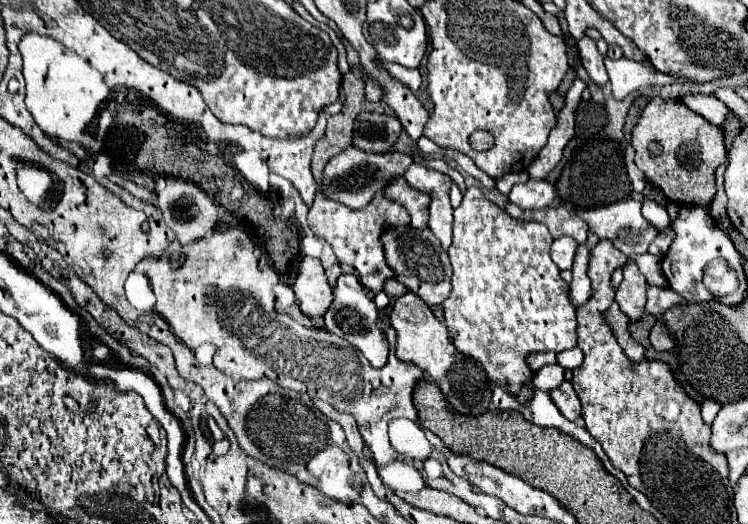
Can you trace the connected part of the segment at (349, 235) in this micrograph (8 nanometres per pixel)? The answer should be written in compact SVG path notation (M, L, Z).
M377 193L365 209L355 211L355 209L349 209L349 207L337 203L337 201L329 201L323 195L317 195L313 207L309 209L307 221L309 221L309 229L333 247L337 261L355 267L359 271L361 283L367 289L373 289L373 293L379 293L383 281L393 277L393 271L385 263L383 245L379 241L379 235L381 235L383 225L389 225L389 223L391 225L405 225L405 223L409 223L409 215L399 203L393 203L393 201L385 199L383 193Z

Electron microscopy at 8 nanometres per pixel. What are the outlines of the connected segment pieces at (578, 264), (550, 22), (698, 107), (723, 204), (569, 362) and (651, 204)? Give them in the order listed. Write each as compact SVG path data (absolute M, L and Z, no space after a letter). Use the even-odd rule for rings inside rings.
M589 231L589 235L587 235L587 241L583 243L583 245L579 245L579 249L577 249L577 255L575 255L575 265L573 265L573 281L571 281L571 291L569 291L569 295L571 295L571 301L573 301L573 305L575 307L581 307L581 305L585 305L585 301L589 301L589 297L591 297L591 281L589 281L589 277L587 277L587 261L589 261L589 251L597 245L597 237L595 237L595 233L591 233Z
M539 11L539 17L543 19L543 25L547 27L547 31L551 31L551 33L555 33L555 35L563 35L561 33L561 27L559 27L559 23L557 23L557 17L553 17L551 13L547 13L547 11Z
M689 95L689 97L681 97L679 99L685 107L689 107L691 111L699 113L701 117L705 117L707 121L711 121L713 125L723 125L723 121L727 119L729 115L729 109L725 103L721 103L717 97L713 95Z
M728 161L723 165L720 165L716 171L716 187L717 192L715 194L715 199L711 201L711 205L709 205L709 213L719 221L721 217L725 217L727 219L727 197L725 197L724 190L724 172L728 165Z
M573 347L573 349L567 349L567 351L561 351L557 353L557 363L563 367L563 369L575 369L579 367L583 361L583 353L579 347Z
M649 199L643 201L643 217L649 221L649 225L657 227L659 233L663 233L671 223L667 209L663 209L661 205L657 205L655 201L649 201Z

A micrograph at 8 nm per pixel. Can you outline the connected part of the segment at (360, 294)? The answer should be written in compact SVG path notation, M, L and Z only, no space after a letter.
M341 275L337 279L337 283L333 285L333 301L331 307L325 311L323 321L325 321L325 329L345 341L349 341L351 345L355 345L361 353L365 353L367 361L373 367L383 367L387 363L387 341L381 333L381 329L375 325L377 319L377 307L373 303L373 299L365 293L365 289L361 287L359 279L355 275Z

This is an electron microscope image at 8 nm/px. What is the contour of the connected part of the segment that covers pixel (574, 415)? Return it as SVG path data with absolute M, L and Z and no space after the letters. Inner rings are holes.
M563 381L557 389L553 389L551 393L551 399L553 403L557 405L557 409L569 419L569 421L577 421L581 417L581 403L579 403L579 397L573 389L571 383Z

